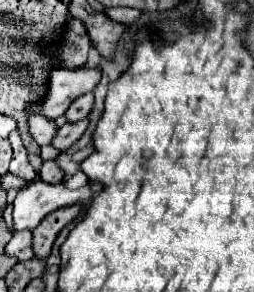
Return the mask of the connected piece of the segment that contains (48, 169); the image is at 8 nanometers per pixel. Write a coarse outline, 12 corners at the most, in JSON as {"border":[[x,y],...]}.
{"border":[[44,163],[38,179],[46,183],[60,183],[64,173],[54,165]]}

